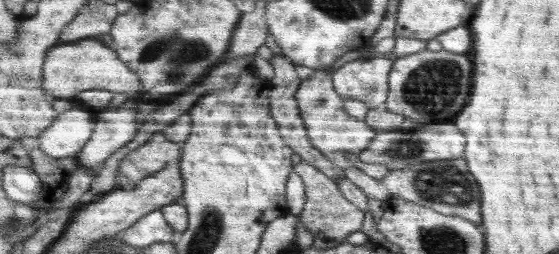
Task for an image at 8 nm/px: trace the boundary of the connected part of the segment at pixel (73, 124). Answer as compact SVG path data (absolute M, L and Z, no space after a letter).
M84 108L62 112L52 126L38 135L38 148L52 158L75 156L91 137L93 121Z

